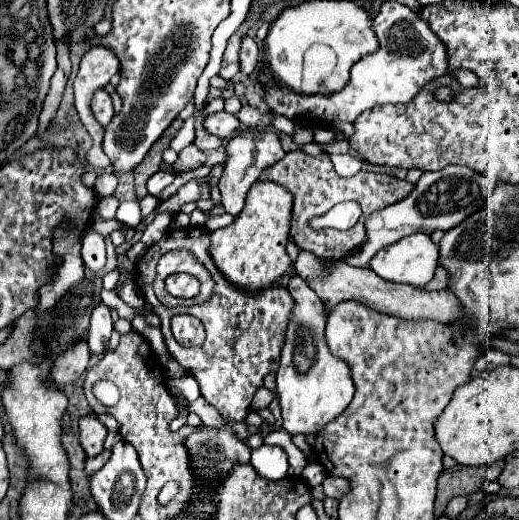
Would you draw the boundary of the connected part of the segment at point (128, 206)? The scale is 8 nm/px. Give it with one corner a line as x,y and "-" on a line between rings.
123,201
117,209
117,221
125,225
139,225
141,223
141,207
135,205
135,201

